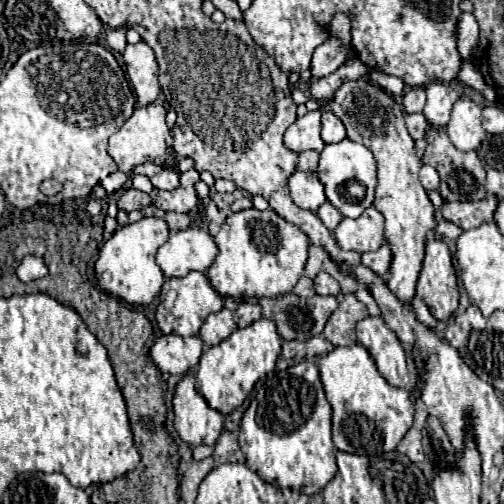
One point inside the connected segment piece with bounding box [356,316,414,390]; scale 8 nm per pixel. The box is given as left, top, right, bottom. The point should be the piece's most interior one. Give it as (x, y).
(380, 341)

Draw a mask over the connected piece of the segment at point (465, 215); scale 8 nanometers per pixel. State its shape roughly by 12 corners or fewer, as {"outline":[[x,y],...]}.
{"outline":[[496,196],[478,202],[444,202],[436,222],[448,220],[462,230],[492,222]]}

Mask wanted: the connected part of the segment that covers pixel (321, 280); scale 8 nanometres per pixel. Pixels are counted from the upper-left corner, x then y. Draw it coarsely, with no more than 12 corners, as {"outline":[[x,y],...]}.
{"outline":[[326,272],[314,278],[316,294],[340,292],[338,282]]}

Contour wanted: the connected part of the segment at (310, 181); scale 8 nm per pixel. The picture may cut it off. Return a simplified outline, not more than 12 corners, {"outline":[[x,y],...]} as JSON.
{"outline":[[296,170],[288,180],[292,200],[316,212],[326,202],[316,172]]}

